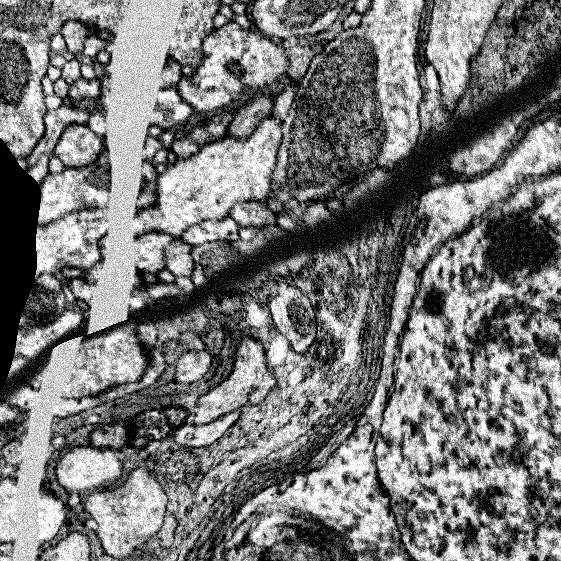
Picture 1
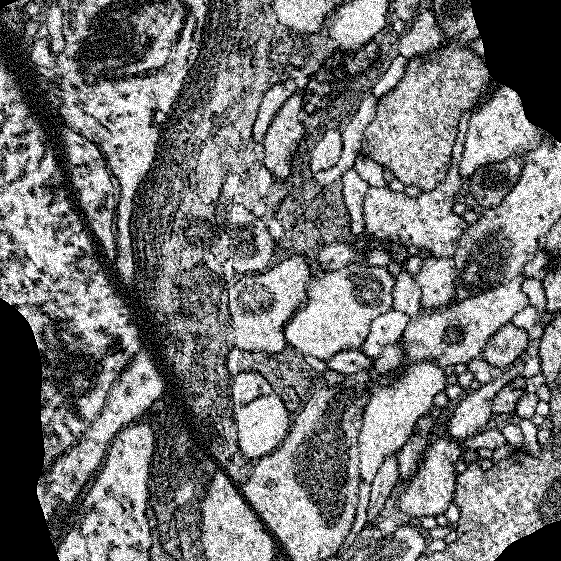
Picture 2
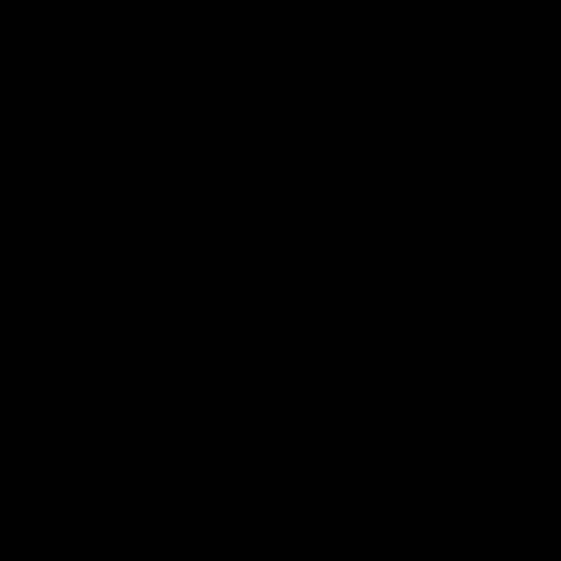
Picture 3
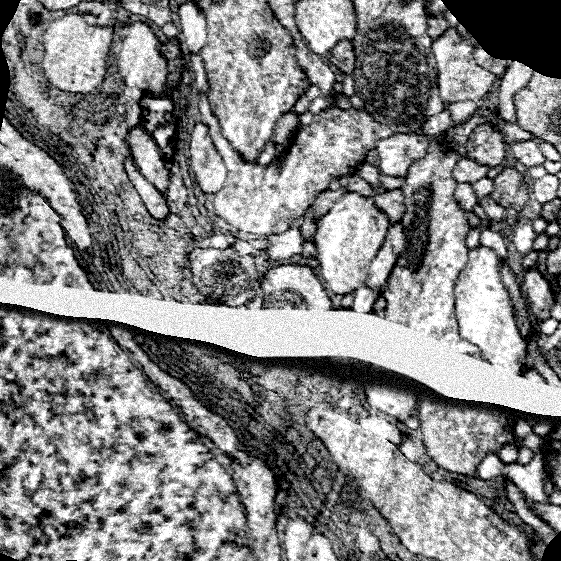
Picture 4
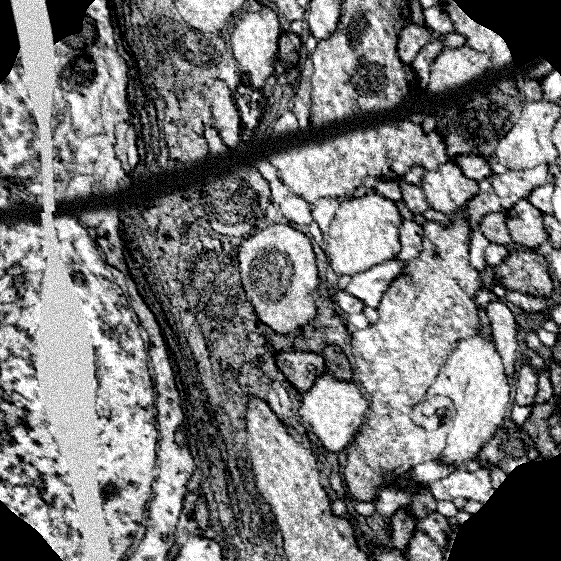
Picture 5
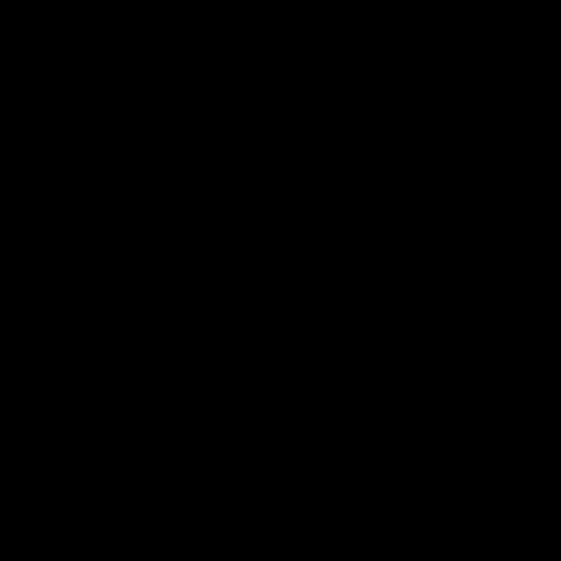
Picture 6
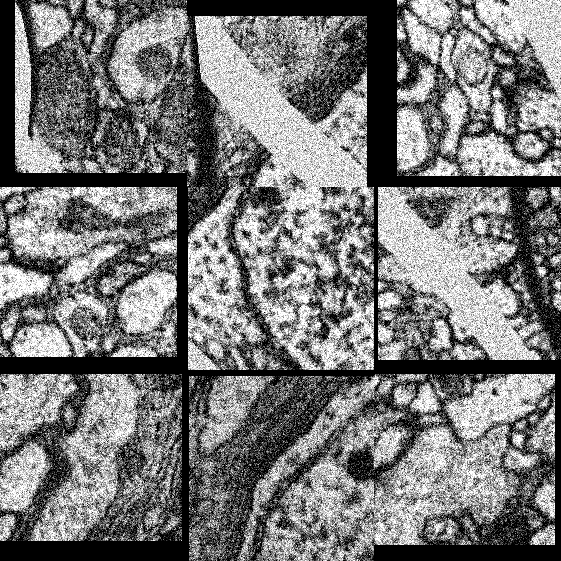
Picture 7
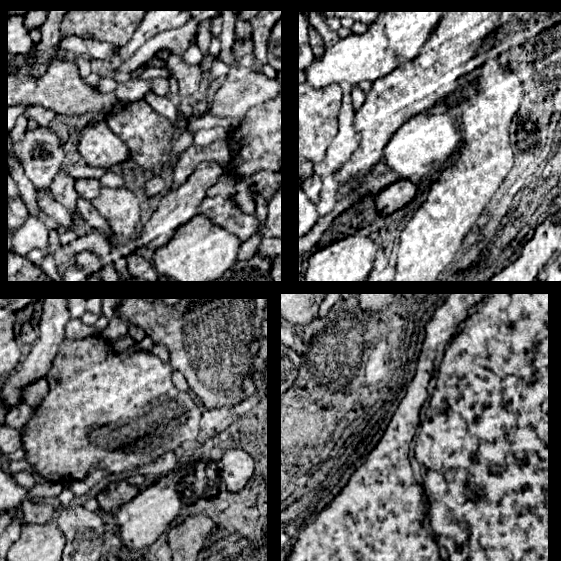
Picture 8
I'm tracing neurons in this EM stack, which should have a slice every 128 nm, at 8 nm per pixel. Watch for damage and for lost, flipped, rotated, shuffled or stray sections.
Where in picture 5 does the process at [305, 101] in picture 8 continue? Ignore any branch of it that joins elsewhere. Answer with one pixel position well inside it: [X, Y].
[420, 316]

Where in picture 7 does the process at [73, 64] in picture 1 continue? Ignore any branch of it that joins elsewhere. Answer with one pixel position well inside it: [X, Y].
[440, 341]

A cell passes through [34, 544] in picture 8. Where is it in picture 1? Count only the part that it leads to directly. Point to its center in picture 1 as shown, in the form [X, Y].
[10, 510]

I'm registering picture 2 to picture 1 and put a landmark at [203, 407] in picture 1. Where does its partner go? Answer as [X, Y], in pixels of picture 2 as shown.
[305, 123]

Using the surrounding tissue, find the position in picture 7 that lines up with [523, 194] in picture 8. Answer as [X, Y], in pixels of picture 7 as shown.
[138, 523]

